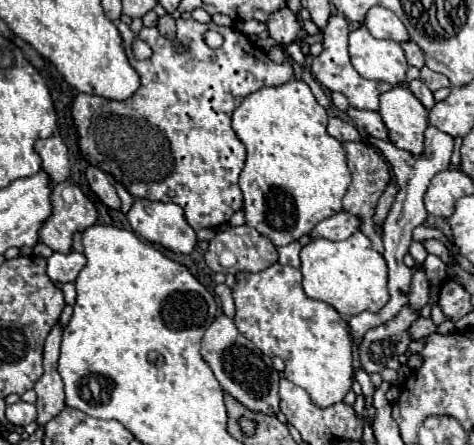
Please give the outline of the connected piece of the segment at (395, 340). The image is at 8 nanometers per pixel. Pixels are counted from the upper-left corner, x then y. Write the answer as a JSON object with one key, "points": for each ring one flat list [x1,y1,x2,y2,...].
{"points":[[404,306,396,320,390,320,378,328,370,328,364,334,358,354,360,364,368,374,382,372,386,364,400,364,398,356,404,354,410,344,408,324,418,320,418,316,418,312,412,312,408,306]]}

